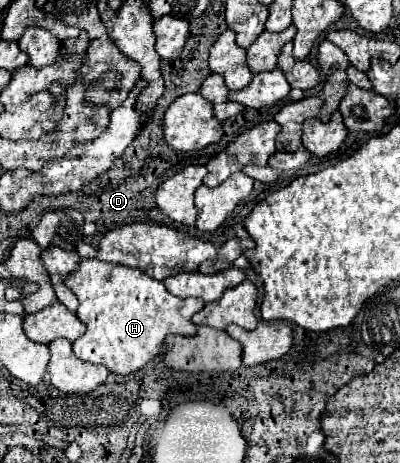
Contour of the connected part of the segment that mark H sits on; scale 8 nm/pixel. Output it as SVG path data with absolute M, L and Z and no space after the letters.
M82 259L78 269L66 275L66 287L76 293L76 317L86 325L86 333L72 343L74 355L82 361L104 365L116 375L128 375L144 367L164 349L166 335L194 335L196 325L190 319L204 307L198 297L174 297L162 281L148 277L144 271L98 259Z

